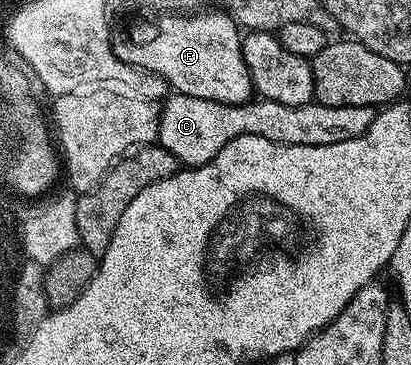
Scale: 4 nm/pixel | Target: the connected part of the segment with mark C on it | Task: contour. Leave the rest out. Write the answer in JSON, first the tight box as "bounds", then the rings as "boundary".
{"bounds":[157,93,376,168],"boundary":[[[172,93],[162,103],[159,111],[157,142],[184,167],[190,168],[205,164],[213,156],[217,156],[217,152],[221,152],[221,148],[225,148],[229,140],[237,140],[237,136],[242,134],[265,136],[265,140],[290,146],[341,144],[341,140],[361,136],[361,132],[365,132],[369,124],[373,124],[376,113],[376,107],[373,106],[322,106],[314,100],[303,106],[277,104],[266,100],[221,104],[213,100],[201,100],[197,96]]]}

